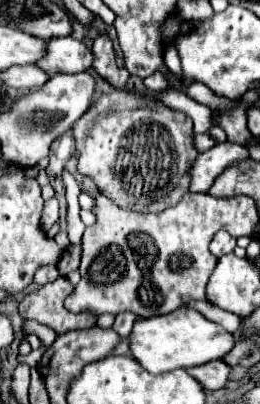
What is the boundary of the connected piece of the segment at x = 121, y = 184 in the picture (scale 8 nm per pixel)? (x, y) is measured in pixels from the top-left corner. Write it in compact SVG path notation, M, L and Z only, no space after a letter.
M125 92L101 94L73 124L79 150L79 172L93 178L113 202L137 212L161 212L175 206L189 186L189 166L197 158L193 122L159 100L143 100Z

